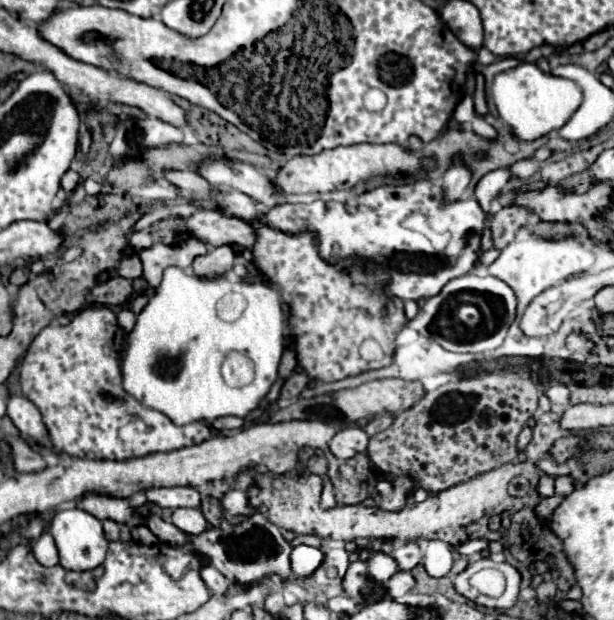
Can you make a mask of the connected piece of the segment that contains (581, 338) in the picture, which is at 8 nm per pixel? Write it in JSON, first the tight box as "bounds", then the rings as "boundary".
{"bounds":[566,334,592,352],"boundary":[[[570,334],[566,344],[570,350],[576,350],[576,352],[590,352],[590,348],[592,348],[588,336],[584,336],[584,334]]]}

